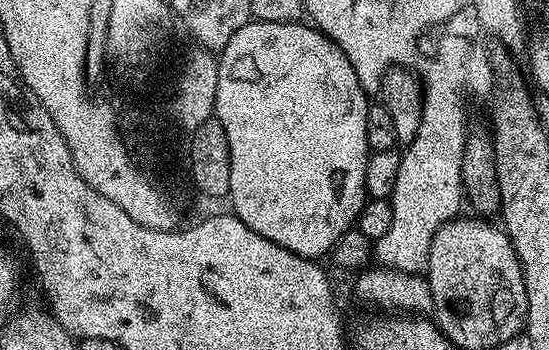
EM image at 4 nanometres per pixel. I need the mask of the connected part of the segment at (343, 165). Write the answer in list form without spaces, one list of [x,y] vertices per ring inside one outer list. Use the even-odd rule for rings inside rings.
[[[254,19],[247,22],[233,39],[218,54],[219,74],[217,75],[217,99],[214,116],[219,118],[221,127],[225,127],[225,135],[229,139],[229,155],[231,156],[231,174],[229,175],[230,208],[235,216],[245,222],[257,235],[285,247],[285,251],[293,251],[302,257],[323,259],[335,248],[337,239],[345,235],[359,220],[363,205],[369,200],[365,187],[365,163],[369,156],[365,139],[365,115],[369,104],[368,94],[363,92],[361,83],[357,83],[357,75],[345,59],[345,55],[318,28],[307,23],[265,23]]]

